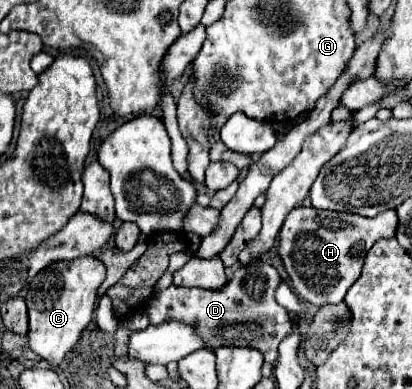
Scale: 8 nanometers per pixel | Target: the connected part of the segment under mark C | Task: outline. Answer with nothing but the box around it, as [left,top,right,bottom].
[25,257,105,365]

